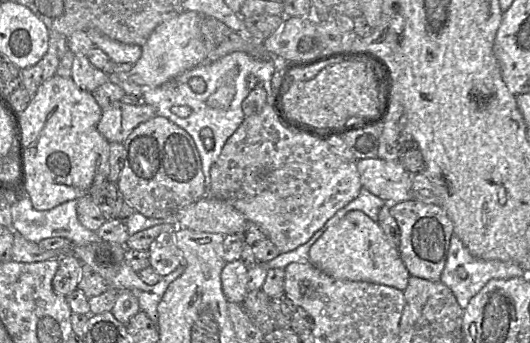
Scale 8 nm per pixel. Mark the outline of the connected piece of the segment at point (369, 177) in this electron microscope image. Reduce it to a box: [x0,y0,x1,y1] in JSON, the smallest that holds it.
[356,158,413,205]

